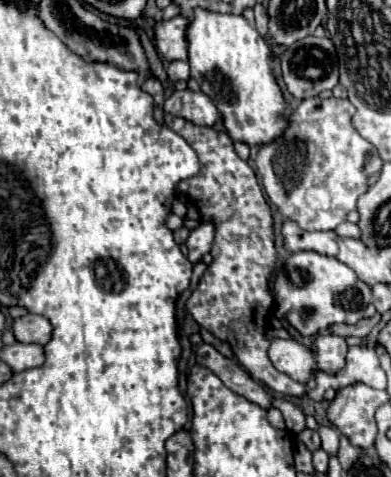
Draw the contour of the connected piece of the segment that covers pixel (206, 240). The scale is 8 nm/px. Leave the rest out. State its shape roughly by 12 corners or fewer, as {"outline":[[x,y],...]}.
{"outline":[[203,221],[187,239],[191,263],[211,251],[215,225]]}

